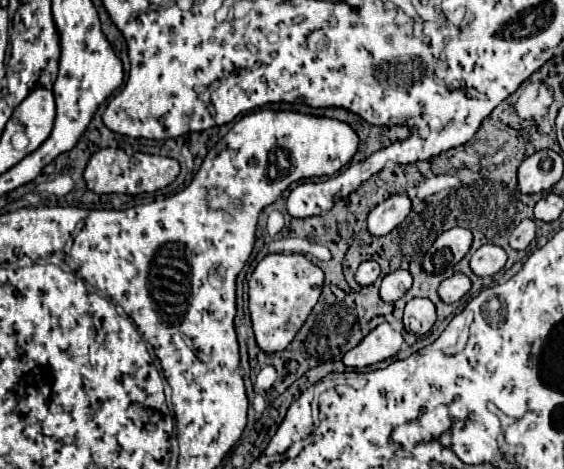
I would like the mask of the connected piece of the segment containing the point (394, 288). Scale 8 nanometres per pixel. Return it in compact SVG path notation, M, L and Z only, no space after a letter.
M401 269L401 271L393 271L393 273L385 275L379 291L381 291L381 299L385 303L395 303L409 289L411 289L411 273L405 271L405 269Z

